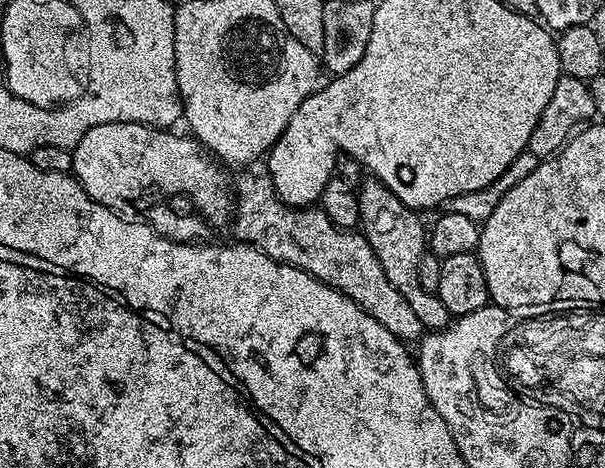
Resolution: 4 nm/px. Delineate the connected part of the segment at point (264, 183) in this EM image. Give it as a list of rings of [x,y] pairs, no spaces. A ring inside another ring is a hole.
[[[262,176],[243,177],[236,185],[234,182],[233,193],[237,198],[237,208],[233,213],[234,240],[253,245],[265,255],[305,271],[313,275],[313,279],[341,291],[349,299],[353,299],[357,307],[373,315],[373,319],[377,319],[377,323],[381,323],[381,327],[385,327],[385,331],[392,333],[397,340],[404,343],[418,342],[425,333],[421,319],[417,319],[417,315],[409,308],[409,303],[405,303],[401,291],[397,291],[397,287],[393,287],[393,283],[385,279],[385,271],[381,271],[381,263],[377,263],[377,255],[373,255],[373,247],[369,247],[362,232],[337,228],[329,219],[329,215],[323,213],[322,208],[286,205],[277,195],[270,176]]]

